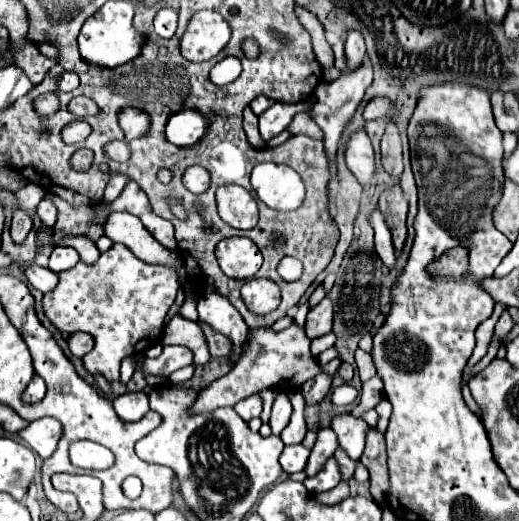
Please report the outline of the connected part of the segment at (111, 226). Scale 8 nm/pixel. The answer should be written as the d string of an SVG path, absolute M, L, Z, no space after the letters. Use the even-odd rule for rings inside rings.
M110 213L106 219L106 237L110 237L114 243L124 243L132 249L138 259L144 263L156 263L156 265L174 265L176 259L180 259L178 251L162 247L152 233L142 225L142 221L132 213Z

